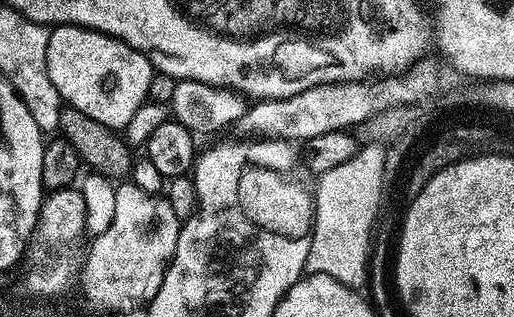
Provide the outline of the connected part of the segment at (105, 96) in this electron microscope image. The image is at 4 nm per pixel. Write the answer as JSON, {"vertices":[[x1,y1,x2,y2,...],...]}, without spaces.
{"vertices":[[59,24,51,27,49,31,48,77,56,86,61,99,69,107,80,110,80,114,88,114,88,118,96,118,96,122,104,126,115,130,125,129,126,124,132,122,132,114,136,114,136,110,140,110,140,106,147,103,150,95,150,83,156,69,151,66,148,57,114,36,106,36,92,28,81,28,78,24]]}

